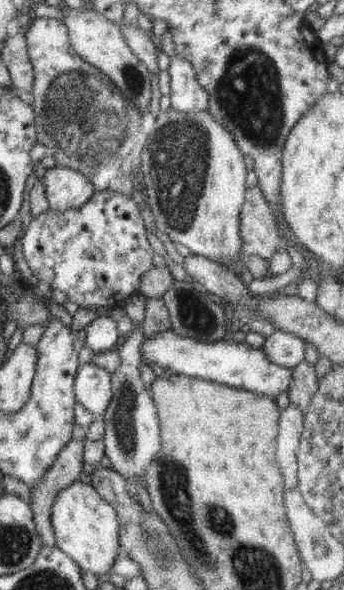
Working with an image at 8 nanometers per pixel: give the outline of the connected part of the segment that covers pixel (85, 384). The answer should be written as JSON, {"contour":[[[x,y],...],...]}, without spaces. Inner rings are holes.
{"contour":[[[91,363],[80,366],[73,383],[77,402],[92,414],[103,414],[112,399],[111,371]]]}

